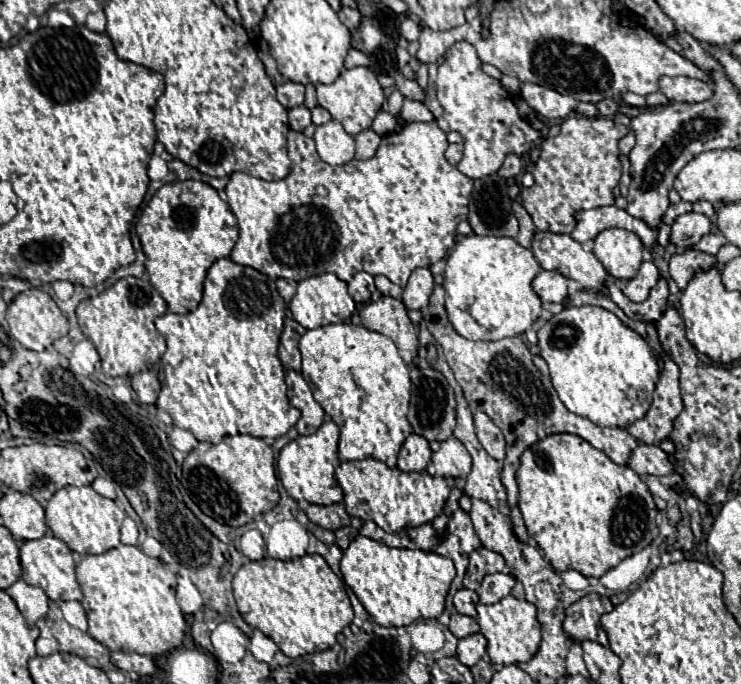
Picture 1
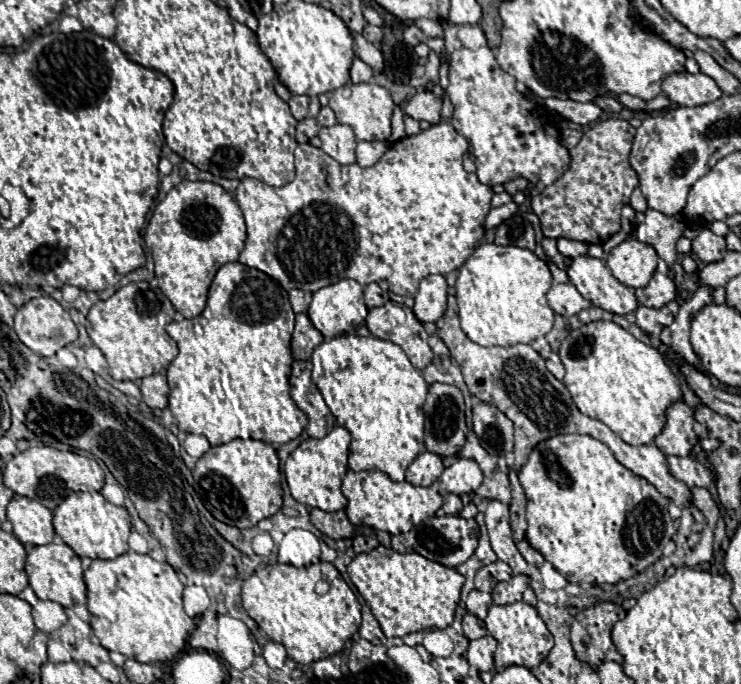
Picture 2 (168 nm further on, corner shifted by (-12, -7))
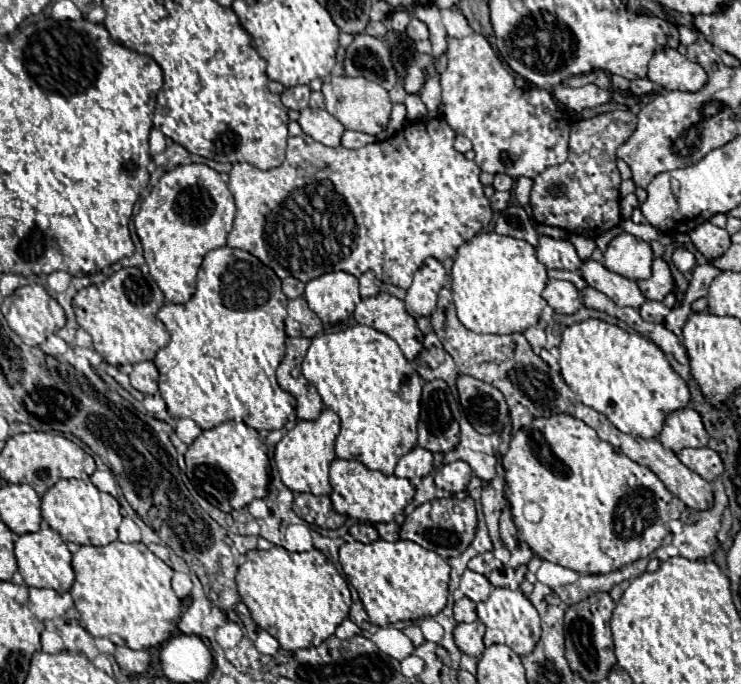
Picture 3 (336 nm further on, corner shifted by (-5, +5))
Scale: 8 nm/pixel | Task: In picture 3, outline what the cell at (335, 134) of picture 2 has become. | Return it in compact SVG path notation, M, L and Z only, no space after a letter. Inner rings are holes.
M305 108L301 110L299 124L305 134L309 134L313 140L331 148L337 148L341 144L341 136L345 132L343 124L335 116L329 116L327 110Z

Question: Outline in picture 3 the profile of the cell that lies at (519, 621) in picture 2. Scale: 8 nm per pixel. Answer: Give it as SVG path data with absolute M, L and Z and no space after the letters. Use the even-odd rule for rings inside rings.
M495 588L493 594L487 598L487 602L477 604L479 620L485 624L485 646L491 644L505 644L515 654L523 656L533 652L537 640L541 638L541 620L535 610L535 606L527 600L527 596L521 590L507 590L507 588Z

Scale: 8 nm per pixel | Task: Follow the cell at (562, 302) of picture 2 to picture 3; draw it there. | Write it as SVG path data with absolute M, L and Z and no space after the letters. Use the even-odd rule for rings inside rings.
M549 280L543 290L543 298L559 314L575 314L577 308L581 306L579 290L575 288L573 282L565 280Z

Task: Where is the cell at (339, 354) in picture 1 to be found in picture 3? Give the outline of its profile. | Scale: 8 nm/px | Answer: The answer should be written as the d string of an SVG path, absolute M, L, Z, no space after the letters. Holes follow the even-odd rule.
M351 326L333 334L317 334L303 360L303 376L317 388L323 404L341 418L341 432L335 442L337 458L359 460L371 470L393 474L397 460L417 446L417 420L421 400L421 376L409 366L397 342L371 326Z

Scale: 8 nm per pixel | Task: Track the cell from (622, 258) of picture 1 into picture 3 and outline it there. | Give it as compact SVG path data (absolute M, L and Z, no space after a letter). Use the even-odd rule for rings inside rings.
M621 232L617 234L605 250L605 266L629 280L643 280L651 276L653 252L649 242Z

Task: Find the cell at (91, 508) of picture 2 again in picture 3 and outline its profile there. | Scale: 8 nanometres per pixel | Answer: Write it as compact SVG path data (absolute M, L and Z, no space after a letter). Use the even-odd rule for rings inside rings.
M59 480L53 488L49 488L41 502L41 516L47 524L61 534L65 542L75 544L91 544L91 546L105 546L117 540L117 528L121 524L119 502L111 496L101 492L91 484L91 480Z

